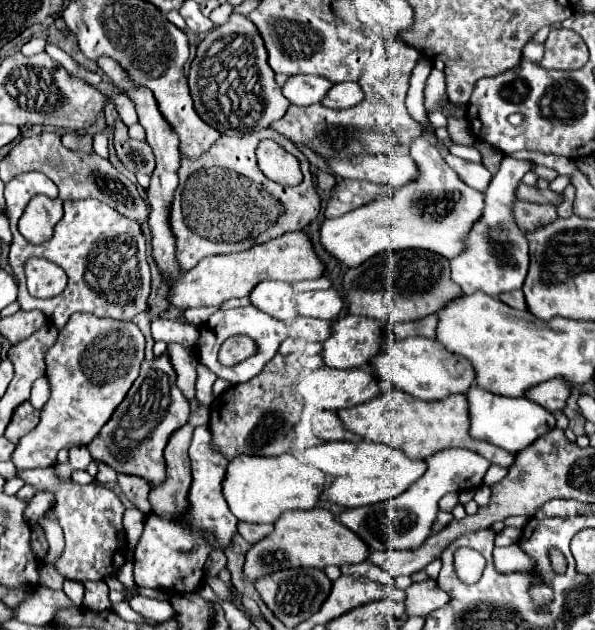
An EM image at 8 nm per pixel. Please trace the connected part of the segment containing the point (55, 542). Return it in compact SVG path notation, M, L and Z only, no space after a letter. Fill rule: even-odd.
M47 514L39 516L37 524L39 524L39 526L45 530L45 536L49 544L49 549L45 557L45 561L55 565L57 558L59 558L64 548L64 537L61 526L59 526L55 520L47 518Z

